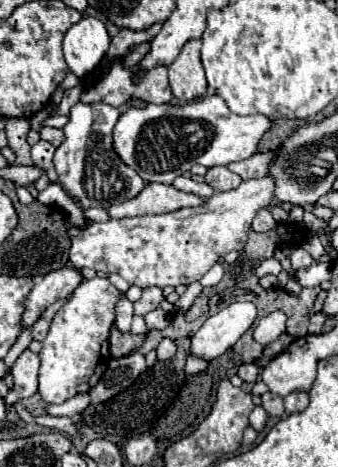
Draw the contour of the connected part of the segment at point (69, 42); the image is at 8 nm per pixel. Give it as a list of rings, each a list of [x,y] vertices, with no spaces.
[[[83,16],[73,24],[63,40],[65,60],[71,72],[79,78],[89,74],[109,50],[109,34],[105,24],[95,16]]]

